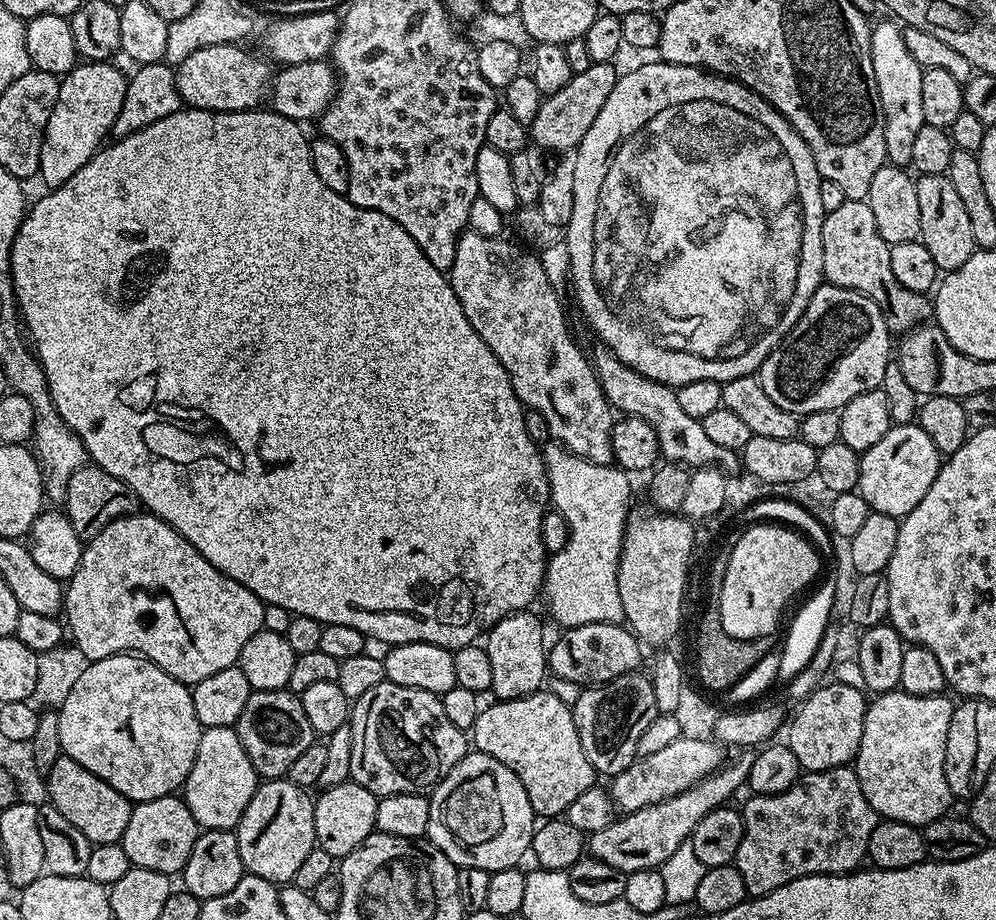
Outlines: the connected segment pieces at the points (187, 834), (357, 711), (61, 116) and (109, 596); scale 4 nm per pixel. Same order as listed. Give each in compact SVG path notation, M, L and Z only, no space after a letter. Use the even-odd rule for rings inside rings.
M173 794L139 801L132 809L130 822L126 822L122 843L126 850L126 858L130 858L133 866L158 870L162 874L175 877L183 873L190 858L190 850L194 850L197 835L198 825L194 814L190 814L184 799Z
M385 682L362 694L351 705L350 727L351 783L370 790L377 798L431 789L470 751L465 729L446 718L440 696L410 686Z
M80 62L60 80L58 102L54 102L50 122L46 122L38 173L49 189L74 178L74 174L78 174L109 139L128 85L128 76L114 65L112 62Z
M141 510L131 516L123 516L110 522L106 530L102 530L93 540L83 545L78 570L66 584L63 611L66 616L68 612L66 628L70 633L71 643L76 645L78 650L82 650L90 662L121 654L139 654L145 660L153 660L162 670L166 670L166 674L170 674L176 680L194 686L202 682L202 678L210 678L210 674L218 674L218 670L226 670L239 661L242 646L246 646L246 642L250 642L250 638L254 638L254 634L264 627L265 607L264 601L259 596L255 596L246 586L234 582L234 578L227 576L221 569L215 568L193 544L186 542L186 538L178 534L178 530L170 527L165 520L160 520L157 516Z

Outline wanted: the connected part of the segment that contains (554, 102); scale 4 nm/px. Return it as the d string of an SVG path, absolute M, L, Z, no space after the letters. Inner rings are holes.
M592 64L590 70L575 73L562 90L553 96L545 96L538 110L538 118L530 126L530 136L535 147L541 150L549 148L552 152L568 152L579 148L582 138L586 138L586 130L590 130L592 120L598 118L598 110L606 106L606 98L610 98L610 90L614 90L618 79L617 65Z

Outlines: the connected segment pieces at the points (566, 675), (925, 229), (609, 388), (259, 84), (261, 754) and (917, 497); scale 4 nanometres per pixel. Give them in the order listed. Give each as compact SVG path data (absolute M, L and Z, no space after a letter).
M623 623L587 624L563 629L559 634L561 636L555 637L552 648L546 652L546 664L553 677L568 680L571 684L595 686L641 667L641 641Z
M948 175L920 176L916 180L918 190L918 214L920 215L921 244L930 250L937 269L945 273L961 268L970 259L972 253L977 251L974 234L970 231L970 217L962 207L960 195L954 191L954 182L950 182Z
M596 346L596 349L590 352L590 359L608 403L617 413L637 416L650 422L654 434L658 434L660 454L665 461L687 466L692 470L715 466L724 469L728 474L732 474L732 471L738 468L737 453L726 450L726 446L717 446L706 435L706 430L702 430L702 420L695 420L682 410L676 397L677 389L673 385L654 382L638 374L618 359L609 348L603 346Z
M239 43L208 46L175 65L176 89L181 101L187 107L205 108L211 112L247 112L259 109L260 99L269 95L274 72L268 69L269 61L263 55L255 56L242 47Z
M287 690L251 692L234 727L257 777L260 778L287 777L290 766L294 766L302 750L314 743L314 733L306 718L306 710L302 710L299 695Z
M919 423L895 425L882 438L882 442L874 442L874 446L870 446L870 450L861 455L859 494L866 498L871 511L890 514L897 518L906 517L910 510L914 510L914 506L918 506L918 502L922 502L922 498L926 498L926 490L934 486L934 478L940 472L941 463L942 453L936 449L934 442L930 442L926 430L922 430Z

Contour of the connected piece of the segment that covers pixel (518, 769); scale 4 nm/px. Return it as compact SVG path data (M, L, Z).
M537 690L528 696L513 700L496 700L489 708L488 705L481 707L470 730L470 740L475 751L485 752L490 758L498 758L502 766L506 766L520 779L530 798L533 812L540 818L563 817L570 802L574 802L578 794L594 787L598 780L596 769L586 758L586 750L582 750L582 742L578 738L578 730L572 717L572 708L549 690Z

